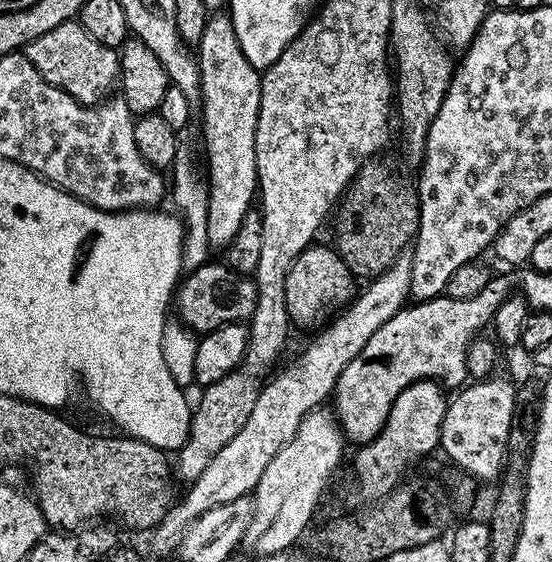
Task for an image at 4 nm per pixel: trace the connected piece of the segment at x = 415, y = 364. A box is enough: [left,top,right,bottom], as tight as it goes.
[331,275,513,446]

